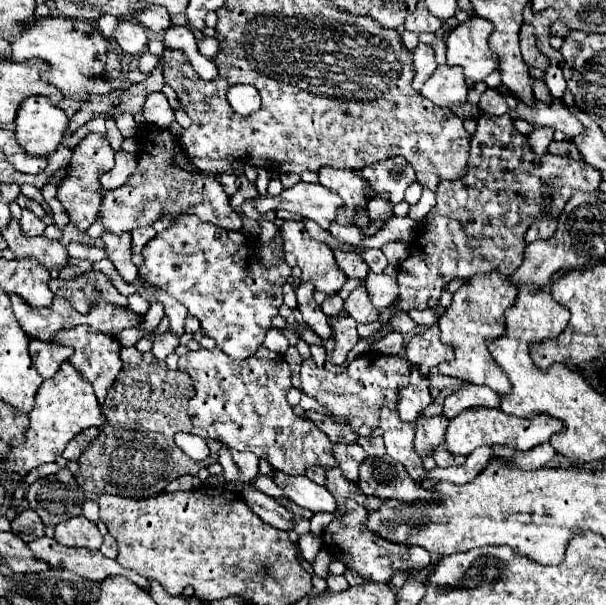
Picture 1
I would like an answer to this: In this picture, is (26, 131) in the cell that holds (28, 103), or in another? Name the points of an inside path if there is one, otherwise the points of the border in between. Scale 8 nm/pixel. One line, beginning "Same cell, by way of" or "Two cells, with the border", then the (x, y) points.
Same cell, by way of (28, 117)

